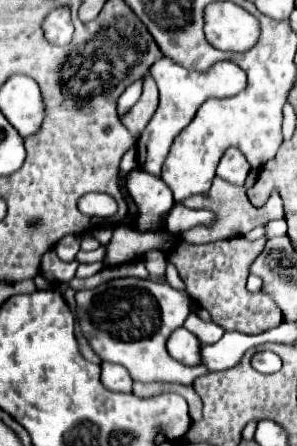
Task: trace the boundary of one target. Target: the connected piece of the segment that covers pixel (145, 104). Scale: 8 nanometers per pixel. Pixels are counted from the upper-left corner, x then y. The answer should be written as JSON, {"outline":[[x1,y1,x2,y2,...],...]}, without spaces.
{"outline":[[151,77,145,79,145,87,143,87,143,95,141,99,125,113,121,115,121,123,127,127,127,131,137,139,137,135,141,135,141,131,147,127,149,119,153,117,155,109,159,103,159,91,157,85]]}

